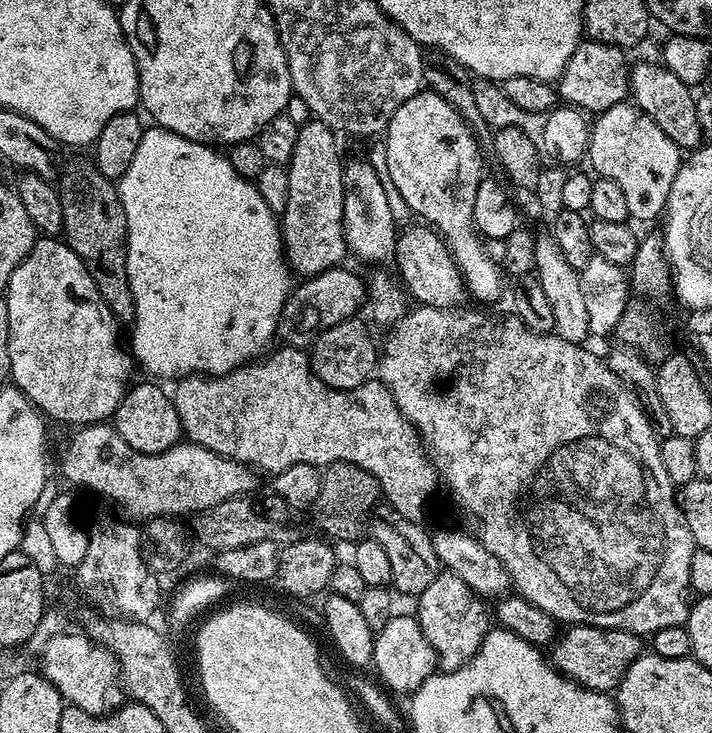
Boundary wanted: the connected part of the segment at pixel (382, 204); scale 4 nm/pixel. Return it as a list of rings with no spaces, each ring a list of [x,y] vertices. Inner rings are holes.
[[[369,159],[348,160],[343,174],[343,224],[349,251],[366,262],[382,262],[395,255],[397,217],[390,208],[385,187]]]

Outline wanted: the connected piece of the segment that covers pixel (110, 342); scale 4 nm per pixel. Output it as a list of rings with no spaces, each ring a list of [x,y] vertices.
[[[40,238],[37,239],[35,246],[30,250],[30,254],[21,262],[14,274],[10,274],[10,282],[6,289],[6,299],[8,301],[8,321],[10,322],[10,330],[8,331],[8,368],[12,372],[11,383],[19,388],[45,417],[53,416],[56,420],[61,420],[64,424],[72,424],[71,426],[87,426],[90,424],[98,424],[107,421],[109,417],[116,411],[120,400],[124,397],[126,389],[129,387],[130,379],[128,375],[134,369],[134,360],[130,355],[129,349],[120,345],[120,336],[116,333],[118,321],[112,315],[110,306],[106,306],[106,302],[102,298],[102,294],[98,294],[98,286],[94,282],[94,278],[90,278],[90,274],[86,270],[86,266],[82,262],[82,258],[78,258],[78,254],[74,254],[74,250],[60,238]]]

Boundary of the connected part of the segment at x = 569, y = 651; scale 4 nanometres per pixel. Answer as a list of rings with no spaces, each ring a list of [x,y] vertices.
[[[573,624],[563,629],[562,635],[551,645],[550,660],[556,671],[570,677],[575,684],[595,692],[615,693],[620,679],[642,655],[641,637],[621,628],[596,628],[593,624]]]

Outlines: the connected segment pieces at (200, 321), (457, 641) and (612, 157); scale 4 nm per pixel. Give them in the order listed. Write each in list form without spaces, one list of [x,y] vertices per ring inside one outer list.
[[[159,126],[145,127],[142,134],[142,143],[139,144],[138,150],[134,154],[134,162],[130,162],[130,170],[126,170],[126,174],[118,181],[118,191],[120,194],[120,201],[122,202],[122,210],[126,210],[126,226],[128,227],[128,281],[130,282],[130,290],[132,291],[132,310],[134,319],[131,321],[132,327],[132,344],[130,343],[130,352],[134,357],[135,363],[140,364],[149,372],[149,377],[160,378],[156,376],[176,376],[175,378],[183,378],[185,376],[195,376],[203,374],[210,376],[225,376],[228,372],[233,372],[235,368],[241,368],[242,365],[255,361],[261,355],[260,352],[268,343],[271,342],[272,336],[277,335],[276,327],[280,321],[280,315],[284,309],[284,303],[288,300],[288,293],[294,287],[294,276],[288,267],[287,259],[284,255],[284,242],[282,239],[282,228],[278,223],[277,213],[270,210],[270,206],[266,206],[266,202],[262,198],[262,194],[258,194],[255,183],[246,178],[242,178],[238,174],[238,170],[234,170],[234,166],[230,166],[227,155],[223,151],[217,150],[215,147],[207,144],[199,144],[193,140],[182,138],[178,134],[174,134],[170,130]]]
[[[447,570],[441,571],[440,576],[422,590],[414,615],[434,646],[439,671],[453,672],[460,668],[482,646],[484,635],[490,631],[490,612],[484,609],[484,604],[485,601],[470,590],[462,578]]]
[[[625,102],[610,106],[595,117],[588,137],[586,160],[587,163],[592,163],[591,171],[597,177],[618,182],[618,186],[622,186],[622,195],[626,198],[626,210],[633,221],[659,221],[670,198],[670,186],[674,186],[674,178],[682,163],[682,149],[674,142],[670,142],[670,138],[666,138],[666,134],[662,134],[662,130],[658,130],[653,120],[640,111],[635,103]]]

